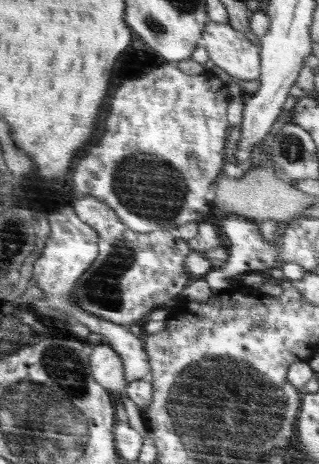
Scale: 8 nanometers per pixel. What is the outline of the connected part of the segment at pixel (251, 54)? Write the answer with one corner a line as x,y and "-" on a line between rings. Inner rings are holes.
210,22
199,46
206,48
214,65
238,80
256,80
261,74
258,48
229,23

